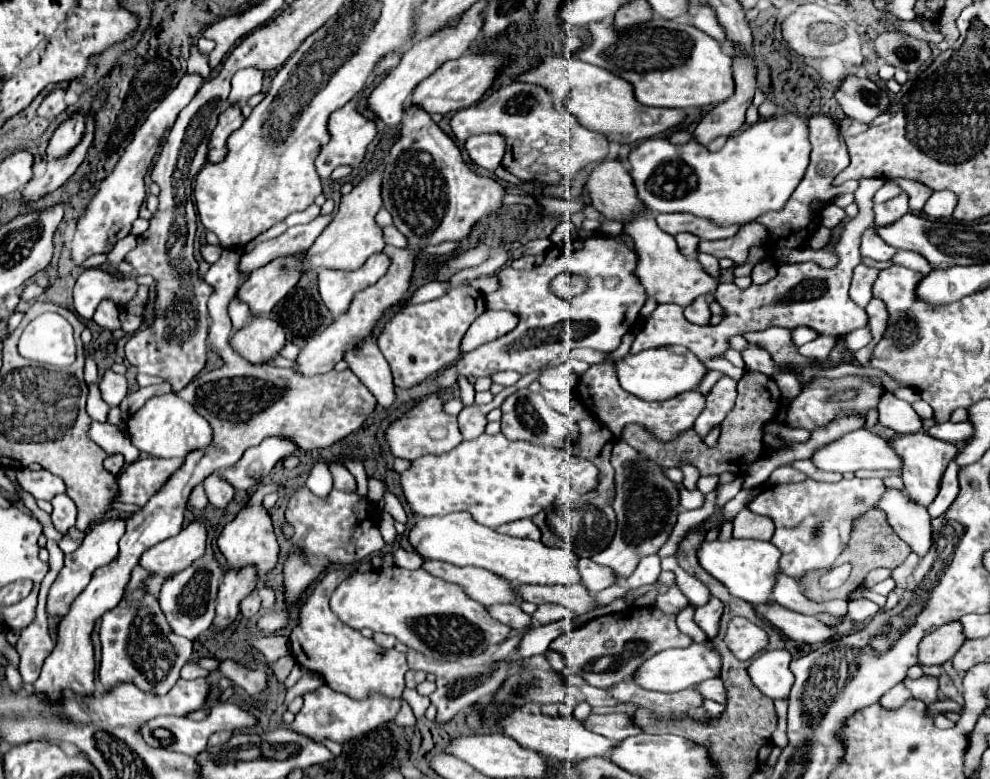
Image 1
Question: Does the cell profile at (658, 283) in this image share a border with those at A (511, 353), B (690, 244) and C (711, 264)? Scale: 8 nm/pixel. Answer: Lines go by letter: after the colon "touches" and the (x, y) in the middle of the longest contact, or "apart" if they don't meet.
A: touches (637, 276)
B: touches (680, 249)
C: touches (704, 269)

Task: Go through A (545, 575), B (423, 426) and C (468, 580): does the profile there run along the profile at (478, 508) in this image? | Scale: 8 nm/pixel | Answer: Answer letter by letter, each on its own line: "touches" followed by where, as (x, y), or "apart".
A: touches (459, 511)
B: touches (437, 455)
C: apart

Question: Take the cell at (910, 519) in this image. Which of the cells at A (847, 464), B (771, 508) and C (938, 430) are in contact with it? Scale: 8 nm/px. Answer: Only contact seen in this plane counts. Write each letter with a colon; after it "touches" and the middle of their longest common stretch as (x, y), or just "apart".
A: apart
B: touches (880, 497)
C: apart

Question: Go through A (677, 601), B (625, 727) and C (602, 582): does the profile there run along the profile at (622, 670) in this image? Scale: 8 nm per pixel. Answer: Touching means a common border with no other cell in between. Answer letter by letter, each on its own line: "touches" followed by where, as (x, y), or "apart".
A: touches (663, 612)
B: apart
C: apart

